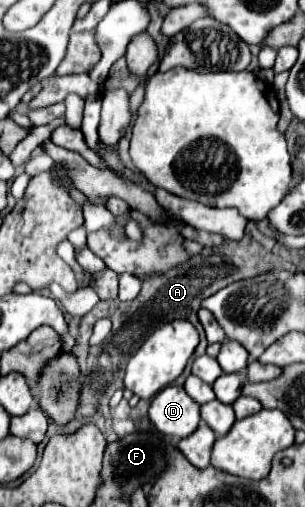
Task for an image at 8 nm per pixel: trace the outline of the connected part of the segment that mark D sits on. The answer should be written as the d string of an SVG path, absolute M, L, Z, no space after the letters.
M172 384L154 396L148 418L160 434L186 438L200 424L200 404L194 402L182 386Z

